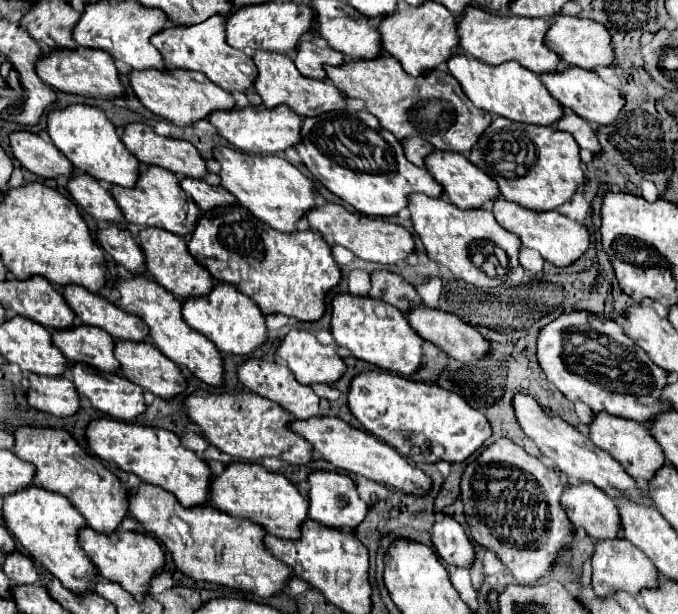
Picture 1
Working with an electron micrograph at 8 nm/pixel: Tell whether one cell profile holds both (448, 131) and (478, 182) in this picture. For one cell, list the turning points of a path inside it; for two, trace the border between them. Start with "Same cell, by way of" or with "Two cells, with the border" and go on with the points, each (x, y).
Two cells, with the border (435, 149), (441, 151), (459, 152), (460, 154), (467, 155)

